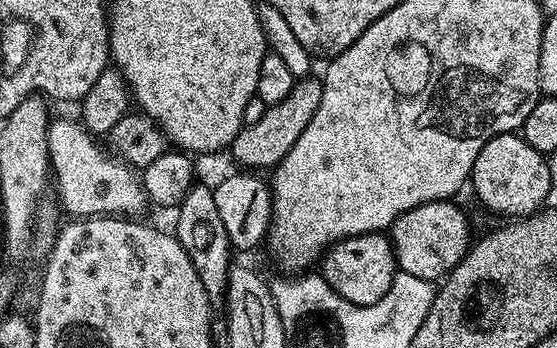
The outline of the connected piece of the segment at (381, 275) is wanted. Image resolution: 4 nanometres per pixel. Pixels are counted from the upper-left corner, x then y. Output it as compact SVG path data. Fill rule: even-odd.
M364 232L360 236L348 236L345 240L339 240L330 245L320 260L320 275L327 280L328 286L348 302L360 306L372 306L380 302L380 298L388 294L397 271L399 267L394 260L390 237L380 232Z

